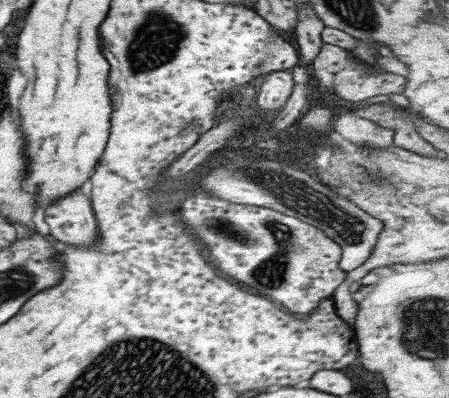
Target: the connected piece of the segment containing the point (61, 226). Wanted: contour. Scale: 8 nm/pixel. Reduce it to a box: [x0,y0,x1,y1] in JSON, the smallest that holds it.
[44,187,98,249]

